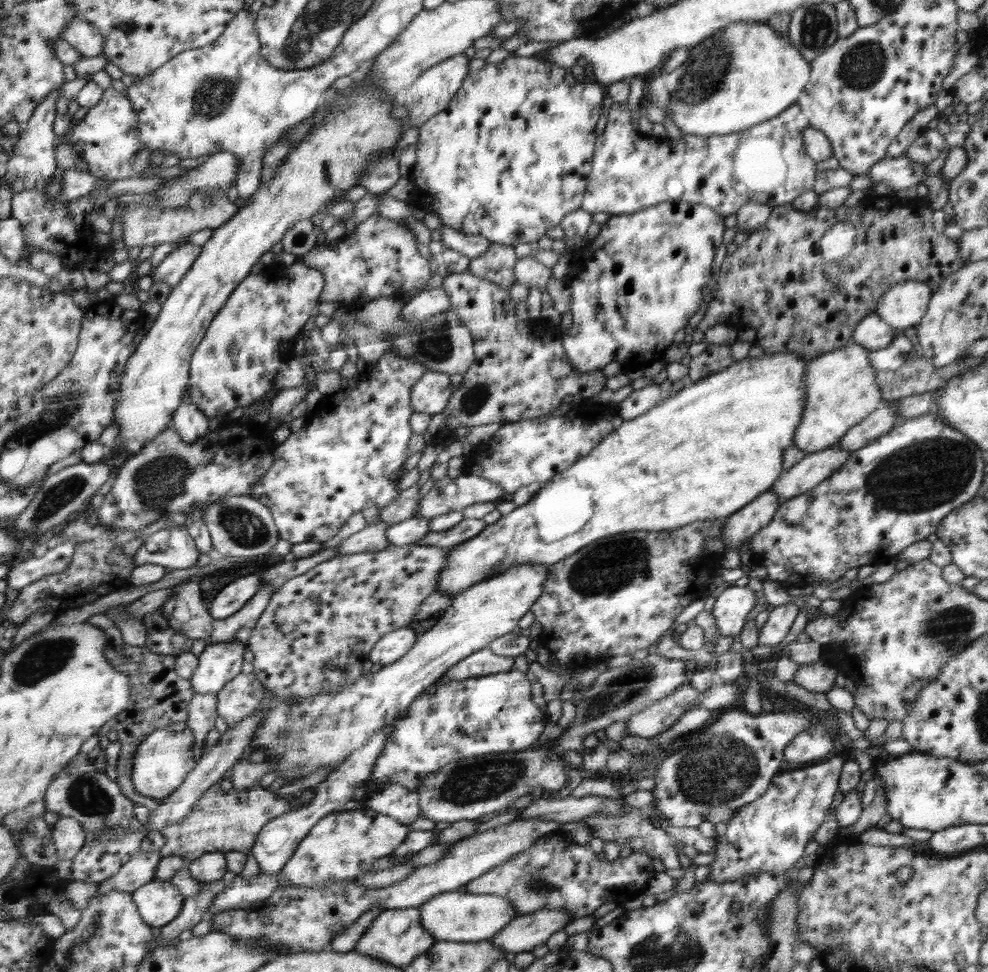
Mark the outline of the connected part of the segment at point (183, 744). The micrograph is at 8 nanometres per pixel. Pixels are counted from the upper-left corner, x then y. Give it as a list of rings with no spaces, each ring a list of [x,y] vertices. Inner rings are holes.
[[[185,721],[155,730],[138,745],[133,758],[132,782],[136,792],[158,800],[165,799],[178,790],[185,782],[188,774],[197,766],[192,754],[192,738],[190,727]]]

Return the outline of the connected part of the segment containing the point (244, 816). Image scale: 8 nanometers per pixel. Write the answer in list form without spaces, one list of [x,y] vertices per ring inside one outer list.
[[[220,782],[210,787],[192,808],[192,811],[180,822],[162,829],[160,836],[164,838],[164,846],[158,848],[162,857],[181,857],[191,863],[208,853],[228,851],[251,851],[256,838],[270,820],[294,812],[306,806],[301,804],[299,796],[293,799],[278,799],[274,789],[261,786],[246,790],[234,788],[226,792],[220,788]]]

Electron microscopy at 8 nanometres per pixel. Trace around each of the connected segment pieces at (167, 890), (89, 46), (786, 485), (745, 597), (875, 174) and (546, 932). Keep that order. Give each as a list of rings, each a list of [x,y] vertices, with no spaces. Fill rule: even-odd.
[[[154,880],[131,893],[137,911],[146,924],[161,928],[183,908],[185,897],[169,881]]]
[[[78,17],[71,20],[63,39],[86,58],[98,56],[104,48],[104,37],[98,28]]]
[[[835,445],[808,454],[798,464],[784,471],[770,489],[777,494],[779,504],[790,500],[813,489],[817,484],[838,472],[850,456],[851,452],[841,450]]]
[[[731,585],[716,597],[711,616],[717,626],[717,634],[722,642],[739,635],[746,617],[756,608],[757,597],[746,586]]]
[[[904,156],[884,157],[881,161],[872,165],[867,172],[867,176],[876,184],[886,183],[895,192],[899,193],[910,186],[918,186],[924,178],[924,168],[927,163],[912,162]]]
[[[561,908],[518,915],[489,942],[504,954],[531,952],[538,945],[546,944],[552,934],[564,930],[574,919],[576,916],[571,916],[567,910]]]

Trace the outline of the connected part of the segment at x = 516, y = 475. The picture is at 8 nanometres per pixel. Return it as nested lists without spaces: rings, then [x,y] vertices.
[[[574,410],[564,416],[508,422],[479,448],[475,459],[470,461],[469,471],[501,486],[508,494],[513,494],[521,486],[533,482],[550,482],[583,459],[620,424],[620,416],[610,420],[586,418],[582,422],[582,416],[576,416]]]

